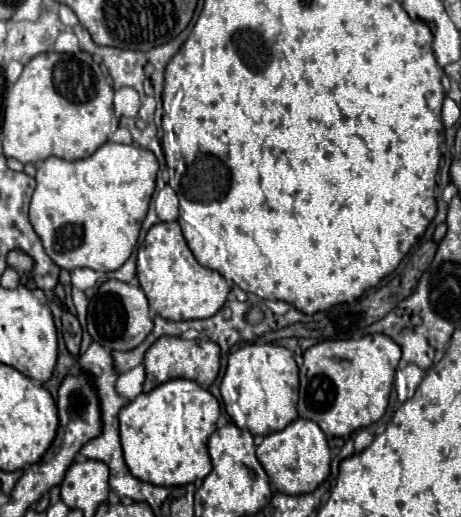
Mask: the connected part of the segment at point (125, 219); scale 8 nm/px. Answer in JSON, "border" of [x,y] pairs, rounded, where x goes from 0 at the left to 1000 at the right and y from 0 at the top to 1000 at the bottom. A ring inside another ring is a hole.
{"border":[[[230,275],[200,302],[178,309],[134,309],[134,306],[100,306],[78,325],[78,368],[65,391],[65,433],[74,449],[87,456],[100,491],[139,522],[161,518],[195,518],[213,526],[256,522],[286,491],[308,429],[317,422],[325,383],[338,360],[343,309],[338,302],[291,279],[252,279]]]}

